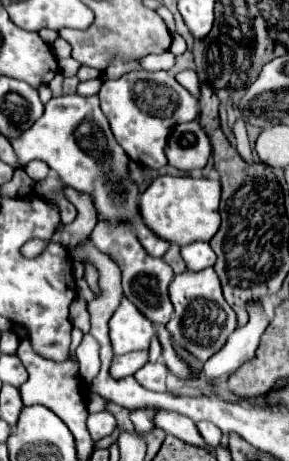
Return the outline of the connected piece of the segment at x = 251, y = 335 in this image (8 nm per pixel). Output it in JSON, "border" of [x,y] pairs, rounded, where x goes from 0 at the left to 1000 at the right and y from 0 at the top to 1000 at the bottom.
{"border":[[[893,653],[851,662],[865,696],[844,709],[824,709],[782,740],[782,748],[706,787],[713,822],[754,822],[768,813],[810,809],[830,792],[865,783],[893,757],[900,731],[927,709],[927,688],[913,666]]]}

